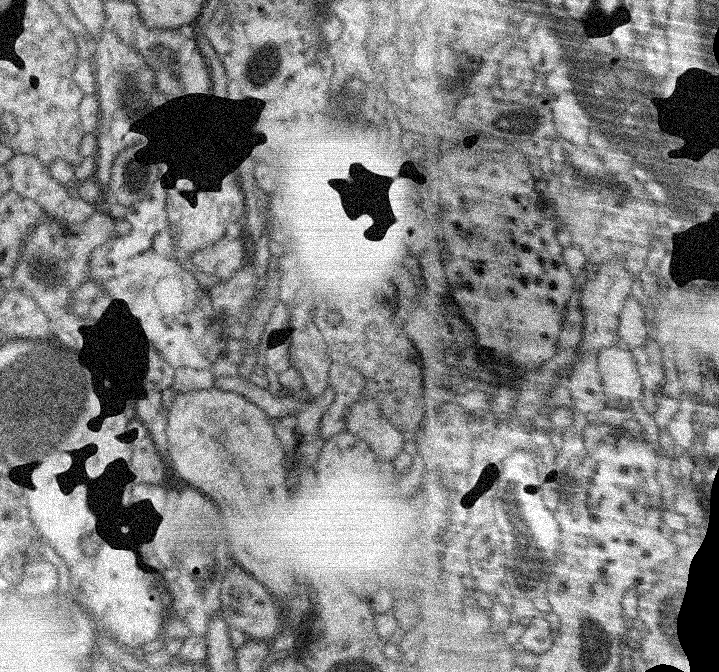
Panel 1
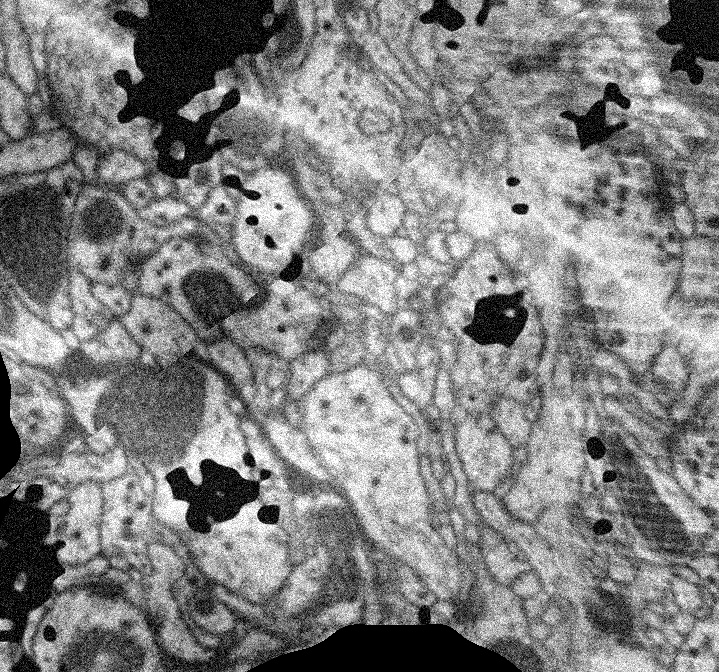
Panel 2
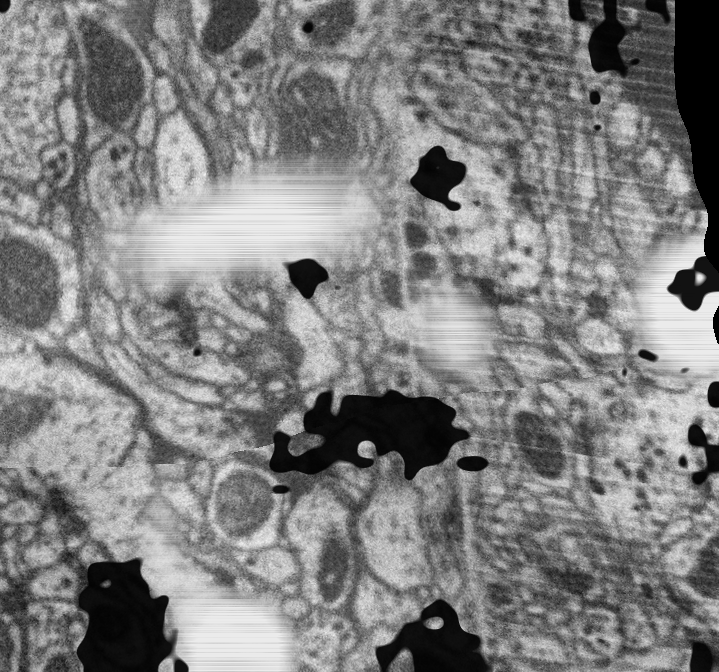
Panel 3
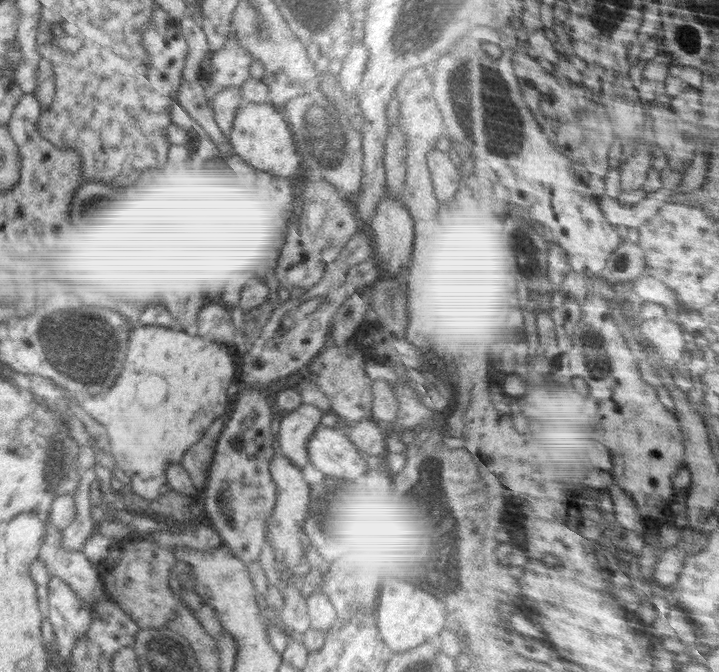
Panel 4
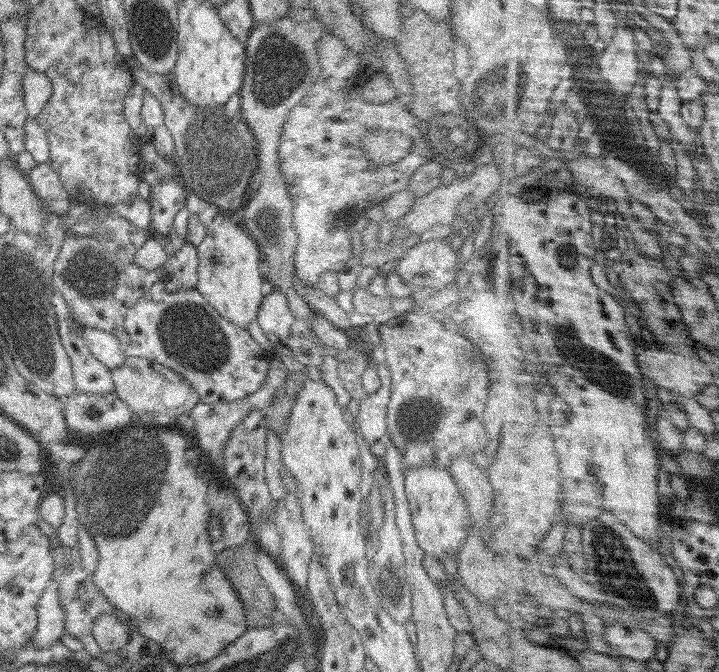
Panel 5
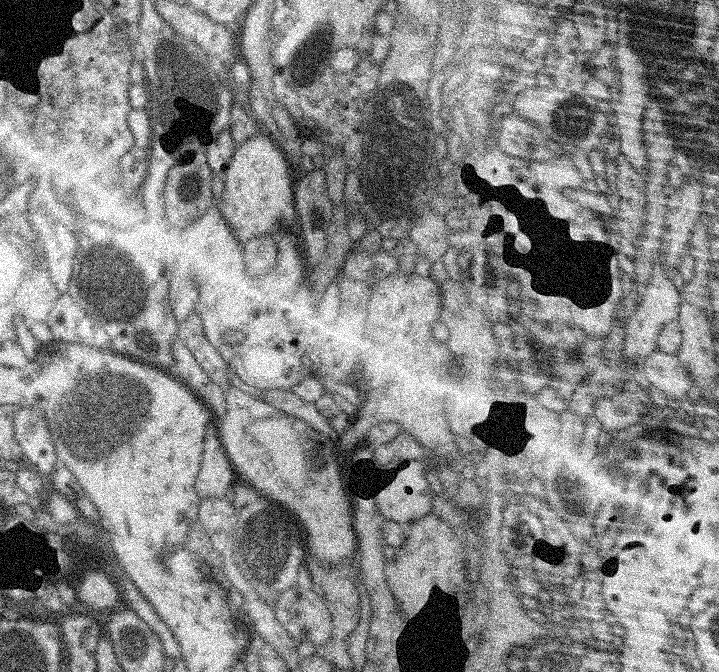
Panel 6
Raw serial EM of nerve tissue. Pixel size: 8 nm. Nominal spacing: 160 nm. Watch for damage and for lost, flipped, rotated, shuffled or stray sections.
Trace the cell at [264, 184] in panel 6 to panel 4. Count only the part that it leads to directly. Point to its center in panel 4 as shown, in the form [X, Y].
[263, 139]

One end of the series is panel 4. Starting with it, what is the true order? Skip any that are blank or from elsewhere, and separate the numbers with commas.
4, 3, 6, 1, 2, 5

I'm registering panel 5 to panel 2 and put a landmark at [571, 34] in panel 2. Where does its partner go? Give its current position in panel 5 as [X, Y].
[557, 77]

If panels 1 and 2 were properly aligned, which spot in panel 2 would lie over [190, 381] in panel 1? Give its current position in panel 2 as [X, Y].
[308, 362]

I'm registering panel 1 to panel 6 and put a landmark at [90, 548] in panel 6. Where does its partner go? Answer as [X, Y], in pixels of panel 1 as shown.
[25, 525]

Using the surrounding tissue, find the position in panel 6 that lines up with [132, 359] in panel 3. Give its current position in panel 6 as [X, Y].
[221, 355]

